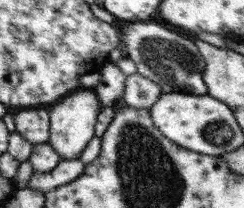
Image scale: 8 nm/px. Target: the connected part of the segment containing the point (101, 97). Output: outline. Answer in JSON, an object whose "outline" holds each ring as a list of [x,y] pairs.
{"outline":[[[107,61],[97,70],[100,80],[92,90],[102,107],[111,107],[123,95],[125,76],[115,64]]]}

